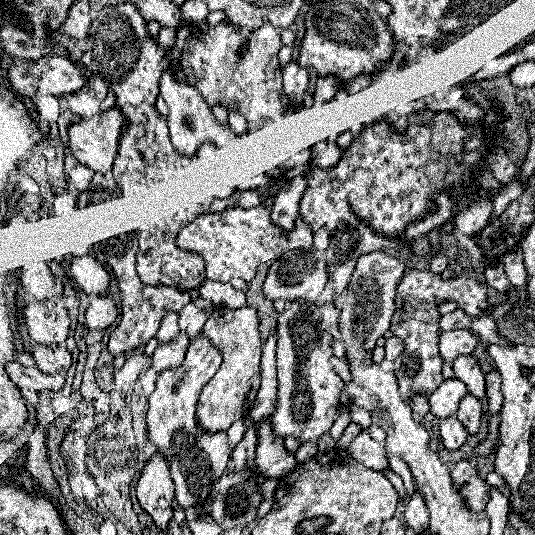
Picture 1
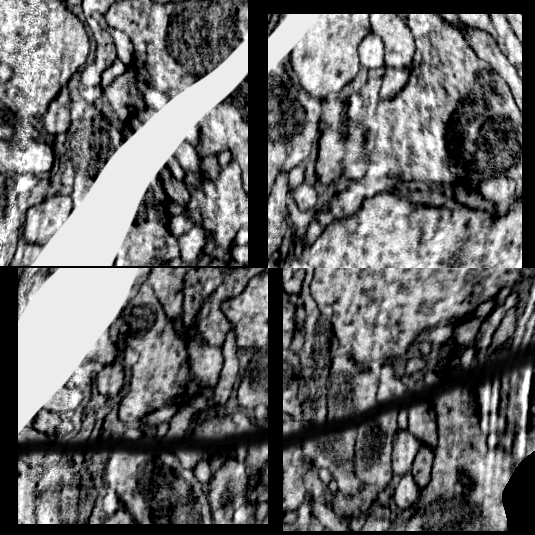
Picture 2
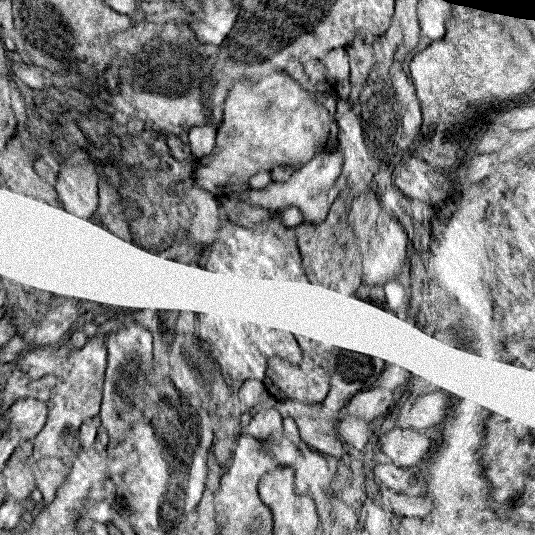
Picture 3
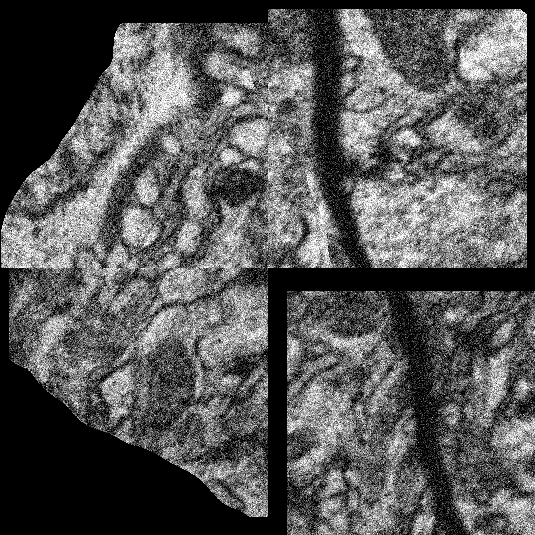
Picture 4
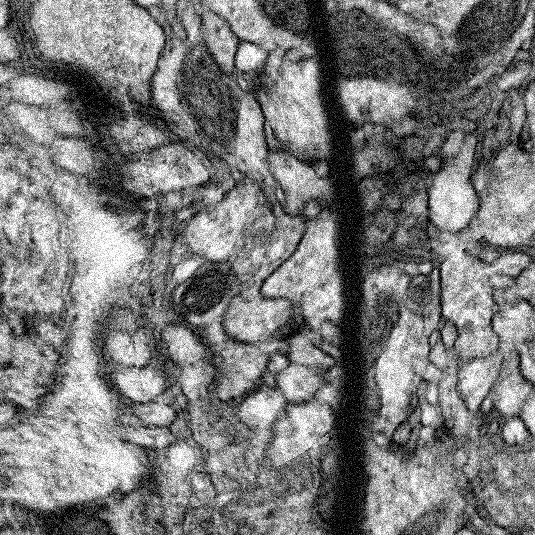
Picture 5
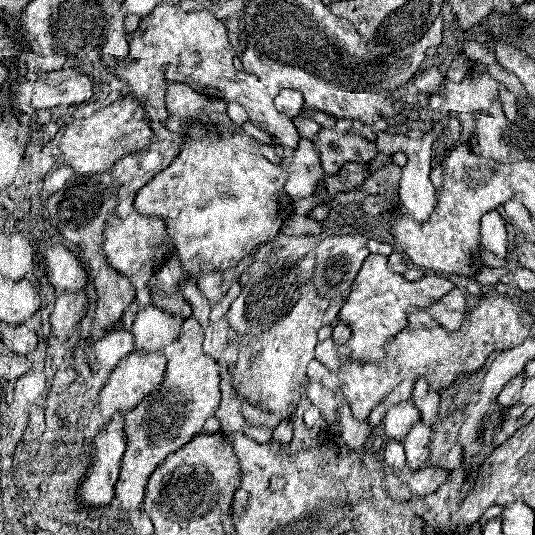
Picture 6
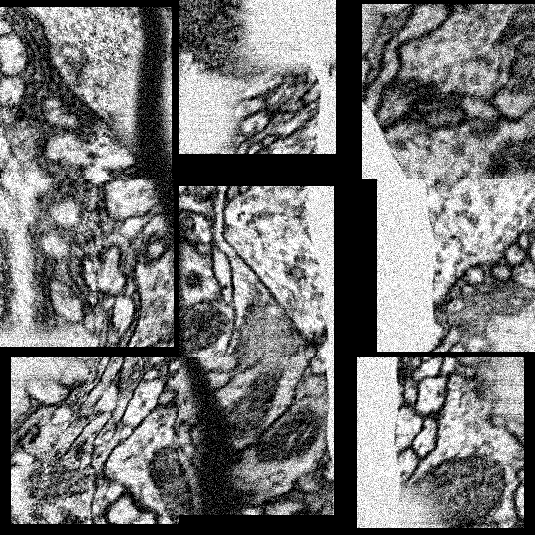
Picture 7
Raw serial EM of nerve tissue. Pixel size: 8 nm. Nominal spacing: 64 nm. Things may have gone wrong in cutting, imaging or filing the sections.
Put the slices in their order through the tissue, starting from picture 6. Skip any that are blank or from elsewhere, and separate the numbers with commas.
6, 5, 3, 1, 4, 2, 7

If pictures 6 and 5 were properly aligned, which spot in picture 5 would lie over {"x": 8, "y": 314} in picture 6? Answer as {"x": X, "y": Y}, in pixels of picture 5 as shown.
{"x": 140, "y": 395}

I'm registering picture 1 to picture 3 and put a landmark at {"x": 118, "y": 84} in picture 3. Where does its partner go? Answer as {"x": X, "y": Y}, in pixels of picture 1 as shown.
{"x": 391, "y": 54}

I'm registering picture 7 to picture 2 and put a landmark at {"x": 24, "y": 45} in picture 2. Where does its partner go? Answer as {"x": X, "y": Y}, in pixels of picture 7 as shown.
{"x": 104, "y": 35}

